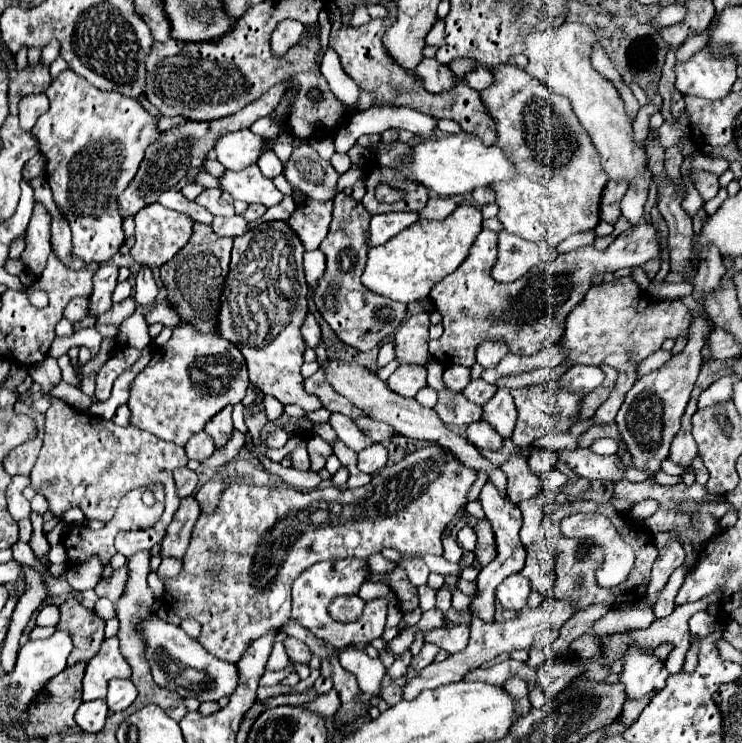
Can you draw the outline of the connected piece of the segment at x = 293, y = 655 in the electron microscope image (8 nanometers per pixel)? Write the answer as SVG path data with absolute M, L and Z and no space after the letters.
M287 636L283 640L283 646L285 646L285 650L293 662L309 662L311 660L311 652L307 650L307 644L301 644L297 638Z

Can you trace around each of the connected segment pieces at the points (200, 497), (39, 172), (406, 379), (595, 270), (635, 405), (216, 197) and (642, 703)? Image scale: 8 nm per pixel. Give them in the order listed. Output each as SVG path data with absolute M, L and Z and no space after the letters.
M209 480L207 484L203 484L197 492L195 492L195 500L201 506L203 514L213 514L215 506L219 504L219 498L223 494L223 490L229 486L229 480Z
M41 154L31 158L23 168L25 178L37 178L37 176L43 176L43 172L45 172L45 158Z
M399 366L387 380L387 386L407 398L413 398L419 388L427 384L427 368L425 366Z
M641 224L641 226L631 226L629 230L619 234L615 238L615 242L605 252L599 252L593 246L577 248L573 252L559 254L551 262L533 266L525 276L521 276L515 282L501 284L501 282L493 280L493 276L491 276L491 268L497 262L497 232L491 232L491 230L483 228L481 234L477 236L475 244L471 246L471 252L469 252L467 260L451 276L447 276L447 278L443 278L443 282L435 284L431 294L429 294L435 310L439 314L443 314L443 326L445 326L445 332L443 332L441 338L429 340L431 356L435 360L439 360L441 364L473 366L475 364L475 348L485 338L503 338L509 344L511 352L519 354L519 356L531 356L531 354L535 354L535 352L539 352L547 346L555 346L561 340L561 334L563 334L563 328L565 328L565 318L567 318L569 310L593 286L593 276L603 276L605 272L617 272L617 270L623 270L623 268L635 268L635 266L645 264L647 260L657 258L659 254L661 254L661 248L657 244L655 228L651 224Z
M691 312L691 316L693 320L689 326L687 346L679 354L675 354L671 360L667 360L659 370L641 376L633 384L633 388L627 392L625 402L617 414L619 434L633 456L633 466L649 474L655 474L659 470L661 460L665 460L669 454L671 440L679 432L681 416L689 402L699 368L703 364L701 348L705 346L705 336L711 332L711 322L705 312Z
M205 188L205 190L195 198L195 202L197 202L199 206L207 208L207 210L209 210L211 214L215 214L215 216L233 216L233 214L235 214L235 212L233 212L233 206L227 204L227 202L223 202L219 188Z
M656 693L649 694L649 696L641 698L641 700L627 700L623 705L621 715L618 719L619 722L624 724L625 726L632 725L655 694Z

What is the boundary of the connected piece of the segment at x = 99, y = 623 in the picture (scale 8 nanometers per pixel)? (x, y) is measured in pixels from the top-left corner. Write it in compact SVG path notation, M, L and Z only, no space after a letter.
M73 596L65 600L61 606L61 620L57 624L59 630L69 630L73 640L73 650L69 654L69 664L89 662L103 644L103 628L105 620L95 612L83 608Z

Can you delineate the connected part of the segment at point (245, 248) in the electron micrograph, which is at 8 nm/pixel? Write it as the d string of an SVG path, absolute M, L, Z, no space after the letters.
M263 222L255 230L249 230L247 234L237 236L233 242L235 244L231 252L231 266L229 266L225 290L221 296L219 334L231 340L241 350L241 354L247 360L249 378L253 384L261 388L261 392L275 396L283 404L297 404L307 412L315 412L323 404L317 396L311 396L303 390L303 376L301 376L303 352L307 348L301 336L301 326L309 312L309 306L307 306L309 290L303 274L305 248L299 242L299 236L295 234L295 230L291 230L289 222Z

